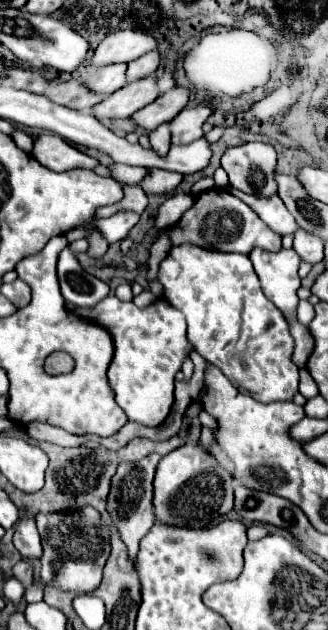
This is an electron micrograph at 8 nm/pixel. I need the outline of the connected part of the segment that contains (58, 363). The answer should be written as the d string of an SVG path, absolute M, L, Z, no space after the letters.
M53 352L45 360L45 370L49 374L67 374L67 372L73 370L73 358L65 352Z

